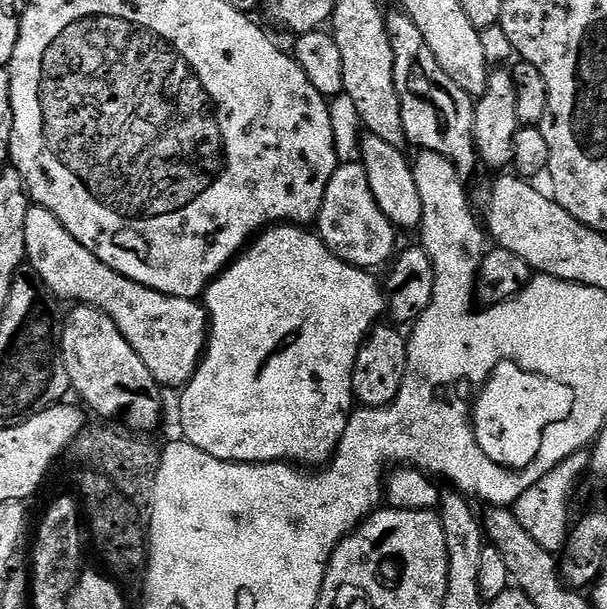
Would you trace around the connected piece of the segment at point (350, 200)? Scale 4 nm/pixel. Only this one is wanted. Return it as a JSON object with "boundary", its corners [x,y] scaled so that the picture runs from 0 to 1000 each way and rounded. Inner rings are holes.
{"boundary":[[[591,263],[555,269],[530,327],[526,369],[524,388],[534,394],[535,406],[573,435],[619,445],[624,435],[638,437],[654,414],[656,378],[629,353],[629,340],[623,340],[616,314],[610,314],[610,294]]]}

